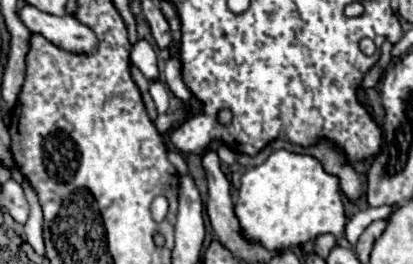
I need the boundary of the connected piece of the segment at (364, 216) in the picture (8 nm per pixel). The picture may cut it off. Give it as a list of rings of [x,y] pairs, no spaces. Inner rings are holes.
[[[376,207],[376,209],[366,209],[366,211],[360,211],[358,215],[354,215],[348,223],[346,223],[346,239],[350,241],[350,245],[356,245],[358,237],[362,235],[362,231],[372,223],[372,221],[378,221],[378,219],[384,219],[388,217],[390,213],[394,211],[394,207]]]

